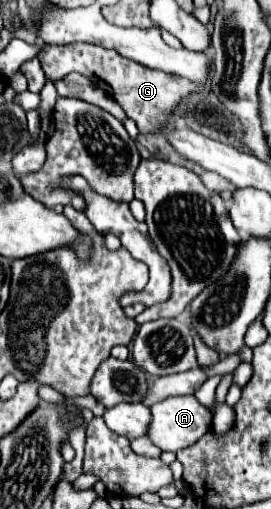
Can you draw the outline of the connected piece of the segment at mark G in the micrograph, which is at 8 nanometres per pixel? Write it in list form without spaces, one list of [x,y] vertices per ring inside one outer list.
[[[76,42],[76,44],[68,44],[68,46],[46,46],[44,52],[40,52],[38,60],[42,64],[46,78],[50,78],[50,80],[64,78],[70,72],[80,72],[90,78],[92,76],[100,78],[102,84],[106,84],[108,94],[114,96],[114,100],[124,108],[126,116],[136,122],[136,126],[142,134],[154,134],[160,128],[164,128],[168,124],[168,118],[172,116],[174,108],[180,104],[180,100],[202,88],[200,84],[194,84],[176,74],[152,70],[138,62],[122,58],[116,50],[106,50],[106,48],[94,46],[94,44],[84,44],[84,42]]]

